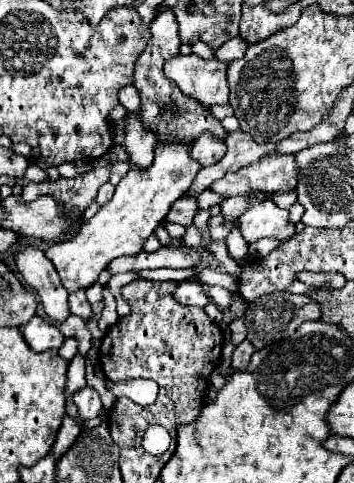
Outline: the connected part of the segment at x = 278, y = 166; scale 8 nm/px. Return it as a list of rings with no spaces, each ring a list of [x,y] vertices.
[[[269,154],[237,172],[225,174],[211,184],[215,194],[231,198],[247,192],[289,192],[297,184],[297,164],[293,156]]]

